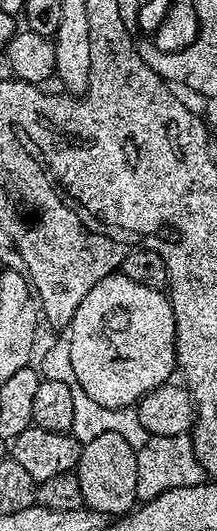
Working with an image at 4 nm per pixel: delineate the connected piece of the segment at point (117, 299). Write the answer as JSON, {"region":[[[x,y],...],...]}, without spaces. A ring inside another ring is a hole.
{"region":[[[115,272],[100,280],[100,284],[96,284],[96,288],[92,288],[92,292],[88,292],[88,296],[84,296],[82,301],[80,301],[79,307],[76,308],[74,318],[71,319],[68,325],[68,332],[70,332],[68,341],[72,348],[72,369],[76,371],[76,380],[80,380],[80,388],[84,388],[84,392],[88,392],[88,396],[92,396],[92,400],[96,400],[98,404],[104,404],[105,407],[116,408],[117,410],[133,407],[150,390],[169,383],[172,378],[170,373],[175,373],[178,361],[178,353],[176,352],[176,320],[174,319],[174,310],[170,306],[169,297],[162,290],[153,290],[150,287],[145,287],[144,284],[138,284],[121,272]]]}

